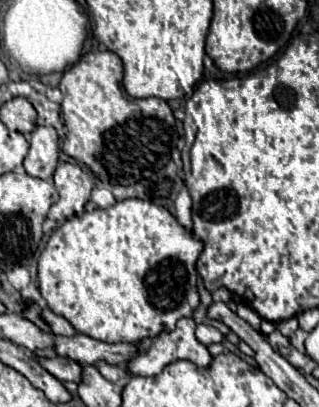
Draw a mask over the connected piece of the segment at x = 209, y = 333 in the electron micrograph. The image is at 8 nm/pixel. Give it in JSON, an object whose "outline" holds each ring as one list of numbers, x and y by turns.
{"outline":[[196,325,196,339,202,345,210,345,210,343,220,343,224,339,224,335,212,325]]}

